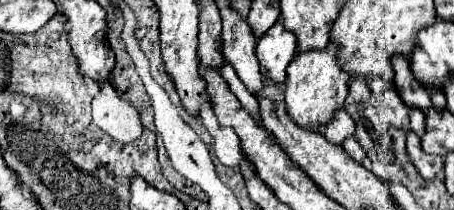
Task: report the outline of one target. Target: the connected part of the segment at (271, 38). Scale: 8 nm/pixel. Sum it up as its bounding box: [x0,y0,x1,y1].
[255,20,295,84]

